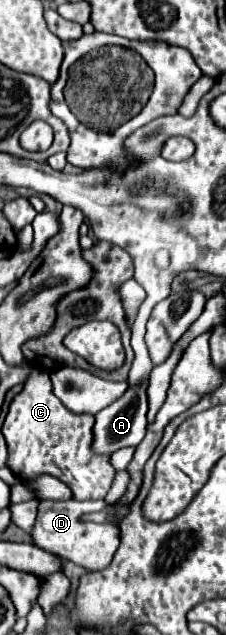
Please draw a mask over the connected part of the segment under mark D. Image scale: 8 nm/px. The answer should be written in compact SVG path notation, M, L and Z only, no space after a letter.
M41 501L39 503L39 513L37 513L37 521L31 533L31 539L37 547L65 557L69 561L73 561L75 565L81 565L87 571L103 571L120 544L120 527L115 523L93 523L89 521L85 515L87 513L97 513L101 509L105 509L107 503L105 501Z

